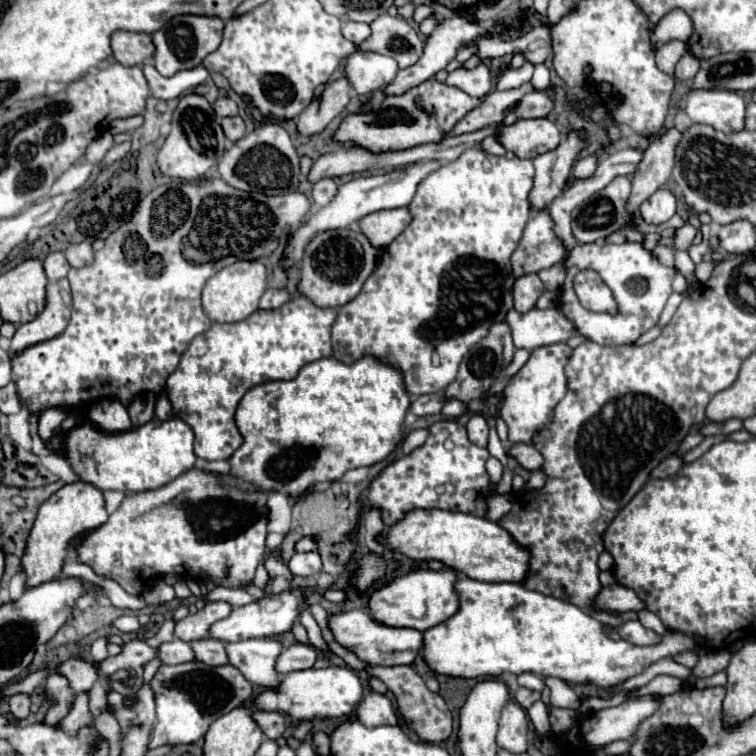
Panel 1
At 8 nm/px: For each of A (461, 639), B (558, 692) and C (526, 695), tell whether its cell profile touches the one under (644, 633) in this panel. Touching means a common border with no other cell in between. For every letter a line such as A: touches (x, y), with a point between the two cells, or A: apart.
A: touches (635, 643)
B: apart
C: apart

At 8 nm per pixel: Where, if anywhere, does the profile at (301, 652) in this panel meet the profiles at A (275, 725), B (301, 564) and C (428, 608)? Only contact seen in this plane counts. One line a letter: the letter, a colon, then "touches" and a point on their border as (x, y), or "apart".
A: apart
B: apart
C: apart

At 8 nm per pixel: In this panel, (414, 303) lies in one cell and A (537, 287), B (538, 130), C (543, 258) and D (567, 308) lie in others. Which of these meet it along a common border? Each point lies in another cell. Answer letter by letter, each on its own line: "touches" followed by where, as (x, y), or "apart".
A: touches (512, 294)
B: touches (523, 158)
C: touches (518, 245)
D: apart

